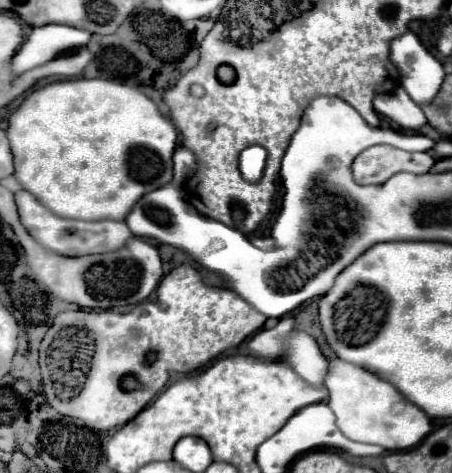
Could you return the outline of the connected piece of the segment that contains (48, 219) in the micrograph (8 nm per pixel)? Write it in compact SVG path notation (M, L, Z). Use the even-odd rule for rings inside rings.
M18 190L14 194L14 200L16 200L16 206L18 206L20 222L28 230L28 234L38 244L42 244L44 248L48 248L48 250L52 250L56 254L62 254L62 256L88 256L88 254L116 252L116 250L120 250L128 242L128 238L132 238L132 232L126 226L126 222L116 222L116 220L100 220L100 222L66 220L66 218L60 218L60 216L52 214L50 210L46 210L26 190ZM74 242L76 242L76 252L74 252Z

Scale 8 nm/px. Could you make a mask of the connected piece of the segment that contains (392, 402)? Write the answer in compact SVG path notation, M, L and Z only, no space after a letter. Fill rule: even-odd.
M340 358L330 362L330 374L326 376L326 388L330 392L328 406L336 414L336 424L342 434L356 442L378 444L386 450L408 450L420 444L432 430L430 418L424 410L402 398L402 394L380 380L376 374L348 364Z

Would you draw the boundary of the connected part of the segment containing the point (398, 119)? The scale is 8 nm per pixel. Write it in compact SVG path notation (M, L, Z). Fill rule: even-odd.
M398 86L392 92L376 94L374 96L374 110L382 116L394 120L398 126L406 130L418 130L426 124L426 116L420 106L412 102L412 98L406 94L402 86Z

